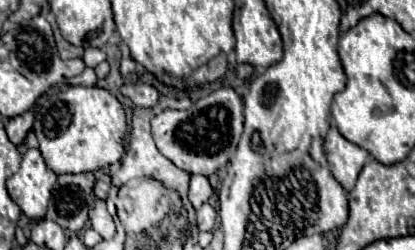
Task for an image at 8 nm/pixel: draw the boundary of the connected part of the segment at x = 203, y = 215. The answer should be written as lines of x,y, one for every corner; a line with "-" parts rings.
203,204
197,210
197,228
199,230
213,230
215,220
217,220
217,212
215,212
215,208
211,204

